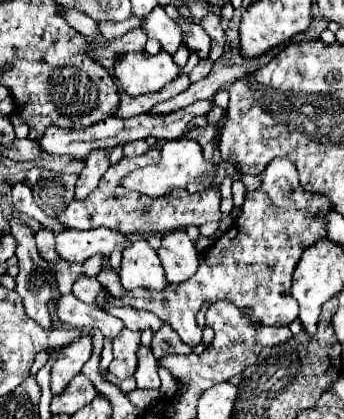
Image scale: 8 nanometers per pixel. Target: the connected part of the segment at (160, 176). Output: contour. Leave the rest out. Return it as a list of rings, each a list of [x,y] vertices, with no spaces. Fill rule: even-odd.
[[[178,138],[178,140],[170,140],[162,146],[160,150],[160,164],[152,164],[148,168],[138,168],[134,172],[130,172],[128,176],[124,176],[122,186],[136,190],[144,196],[166,196],[172,188],[186,188],[188,182],[196,180],[200,174],[208,174],[214,178],[214,186],[220,186],[224,176],[232,176],[234,180],[240,180],[240,172],[234,168],[234,164],[230,160],[222,160],[218,166],[212,166],[212,160],[206,160],[202,156],[202,148],[200,144],[196,144],[196,140],[188,140],[188,138]]]

